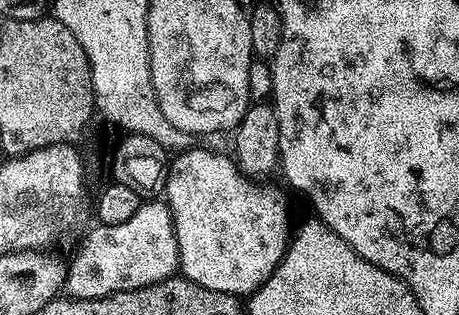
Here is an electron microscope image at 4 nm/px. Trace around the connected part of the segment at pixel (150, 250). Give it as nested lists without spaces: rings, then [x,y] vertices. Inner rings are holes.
[[[141,202],[138,213],[134,213],[130,221],[122,221],[122,225],[96,225],[96,228],[94,227],[83,238],[84,245],[72,264],[68,263],[66,267],[66,291],[71,298],[105,299],[107,295],[113,295],[119,291],[137,291],[160,283],[164,279],[173,278],[177,274],[180,254],[176,240],[175,221],[172,219],[172,210],[167,202]]]

